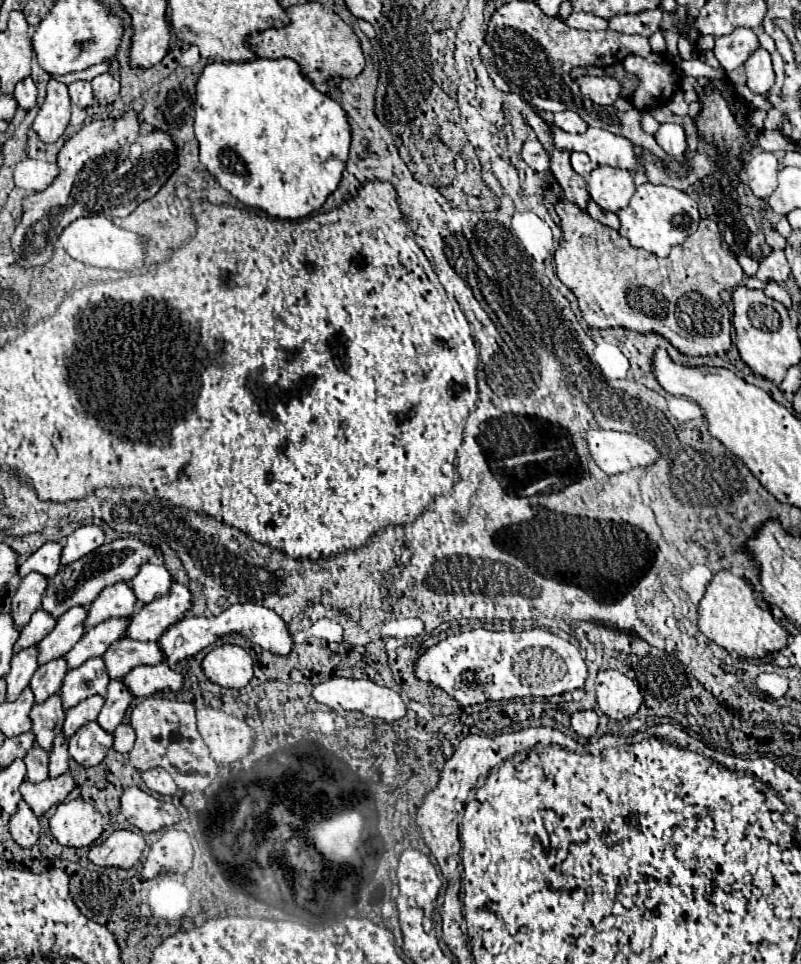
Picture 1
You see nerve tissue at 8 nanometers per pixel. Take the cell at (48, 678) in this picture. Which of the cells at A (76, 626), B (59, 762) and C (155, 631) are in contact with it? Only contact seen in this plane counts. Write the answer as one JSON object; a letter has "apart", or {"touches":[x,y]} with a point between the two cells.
{"A":{"touches":[52,659]},"B":"apart","C":"apart"}

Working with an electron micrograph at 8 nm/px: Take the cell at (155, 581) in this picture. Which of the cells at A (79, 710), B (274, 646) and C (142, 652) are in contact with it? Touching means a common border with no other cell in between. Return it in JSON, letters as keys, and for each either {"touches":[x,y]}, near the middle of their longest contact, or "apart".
{"A":"apart","B":"apart","C":"apart"}

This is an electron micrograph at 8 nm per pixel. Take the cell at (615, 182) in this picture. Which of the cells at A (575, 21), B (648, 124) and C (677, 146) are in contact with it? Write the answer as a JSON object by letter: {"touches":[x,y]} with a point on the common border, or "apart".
{"A":"apart","B":"apart","C":"apart"}

